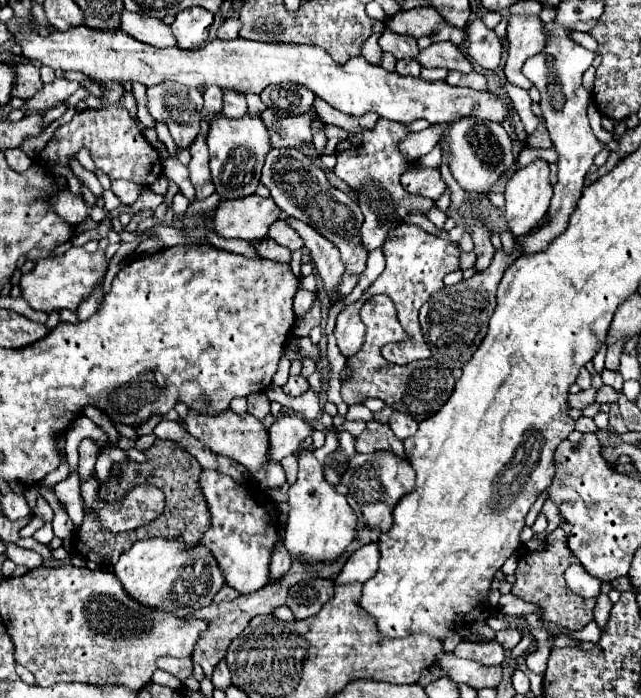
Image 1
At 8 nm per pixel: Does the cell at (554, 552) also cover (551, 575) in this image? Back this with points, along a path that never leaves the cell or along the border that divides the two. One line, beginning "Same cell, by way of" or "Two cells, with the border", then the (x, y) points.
Same cell, by way of (551, 564)

